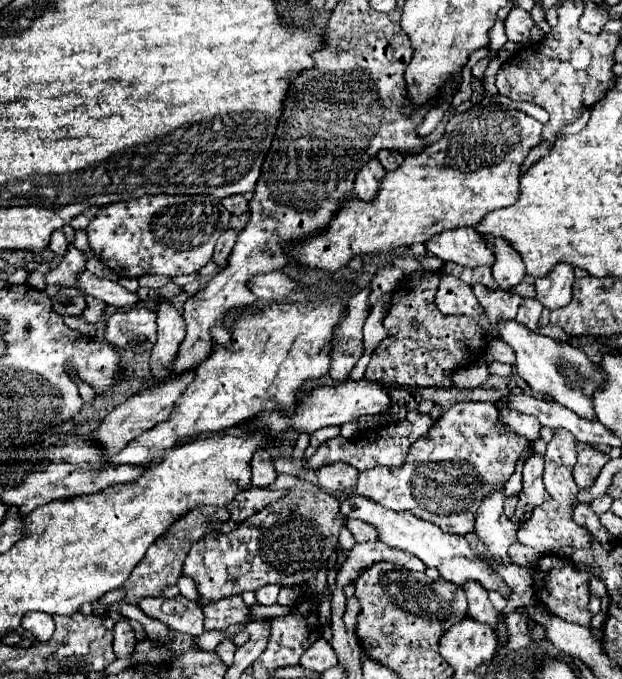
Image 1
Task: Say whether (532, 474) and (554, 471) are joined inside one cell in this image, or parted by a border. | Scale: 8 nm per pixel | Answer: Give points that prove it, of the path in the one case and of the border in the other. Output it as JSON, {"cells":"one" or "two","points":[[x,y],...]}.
{"cells":"two","points":[[547,500],[551,499],[551,495],[548,495],[548,490],[545,488],[543,482],[544,456]]}

